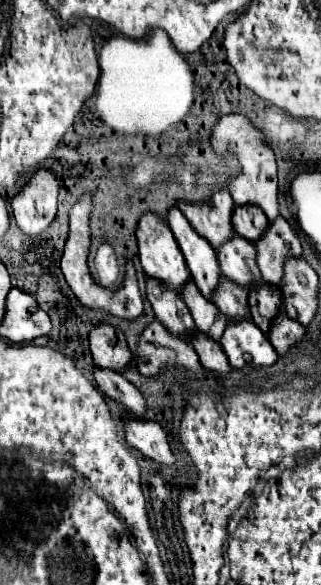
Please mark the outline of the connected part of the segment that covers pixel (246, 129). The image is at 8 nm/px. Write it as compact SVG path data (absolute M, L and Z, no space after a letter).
M229 114L221 116L219 122L213 128L213 146L217 154L225 154L227 150L237 154L239 158L239 174L229 180L229 192L233 196L235 206L245 206L245 204L255 204L259 206L269 222L275 222L279 218L279 190L277 190L277 166L275 166L275 156L273 150L265 144L263 134L251 126L251 122L241 116L241 114Z

